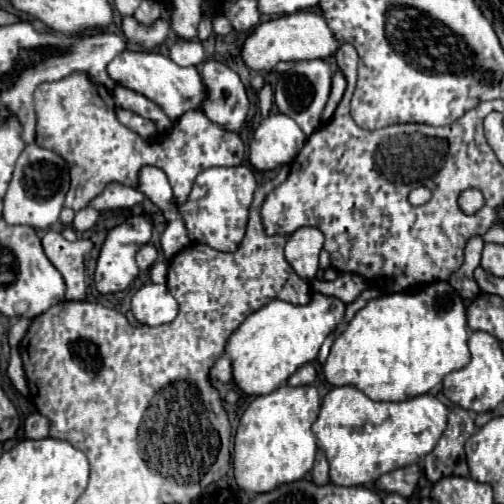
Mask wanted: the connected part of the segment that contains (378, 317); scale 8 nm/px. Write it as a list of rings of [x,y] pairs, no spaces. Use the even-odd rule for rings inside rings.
[[[432,281],[416,295],[390,293],[370,299],[336,337],[324,363],[324,375],[330,385],[352,385],[372,401],[404,401],[428,393],[444,379],[444,375],[462,369],[468,361],[466,305],[446,281]]]

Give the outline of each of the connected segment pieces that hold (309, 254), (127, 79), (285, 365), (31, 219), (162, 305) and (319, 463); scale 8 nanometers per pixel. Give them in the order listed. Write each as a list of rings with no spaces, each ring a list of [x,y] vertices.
[[[300,227],[288,237],[284,247],[286,261],[304,279],[314,281],[318,273],[318,253],[322,249],[324,235],[316,227]]]
[[[124,51],[108,63],[108,73],[120,85],[142,93],[150,101],[156,101],[156,105],[160,105],[172,121],[178,121],[186,111],[202,111],[202,103],[208,93],[196,67],[180,67],[170,57],[160,53]]]
[[[314,293],[308,305],[292,305],[280,299],[272,299],[268,305],[252,313],[238,329],[228,337],[224,353],[232,361],[232,379],[246,395],[266,395],[286,385],[288,377],[302,365],[316,359],[322,341],[330,331],[338,327],[344,317],[346,305],[322,293]]]
[[[30,143],[20,153],[12,181],[4,195],[4,221],[10,225],[30,225],[34,229],[48,229],[58,221],[58,215],[64,207],[64,197],[70,187],[70,173],[66,161],[54,151],[42,149],[36,143]]]
[[[146,283],[132,297],[132,313],[144,325],[164,325],[178,315],[178,303],[166,285]]]
[[[322,451],[316,453],[316,463],[314,463],[314,469],[312,469],[312,481],[316,485],[326,485],[328,483],[328,461],[326,461]]]

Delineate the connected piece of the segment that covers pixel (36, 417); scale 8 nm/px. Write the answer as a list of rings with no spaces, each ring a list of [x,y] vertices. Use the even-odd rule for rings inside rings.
[[[32,413],[24,423],[26,439],[46,439],[48,431],[50,431],[50,421],[40,413]]]

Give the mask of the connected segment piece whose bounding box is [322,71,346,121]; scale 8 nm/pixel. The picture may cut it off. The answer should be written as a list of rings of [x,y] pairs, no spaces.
[[[336,71],[336,73],[334,73],[334,77],[332,77],[332,93],[330,93],[328,105],[326,105],[324,113],[322,113],[322,119],[324,119],[324,121],[328,121],[328,119],[332,117],[332,113],[334,113],[334,109],[336,109],[336,105],[340,103],[342,95],[344,95],[344,91],[346,91],[346,81],[344,81],[344,73]]]

